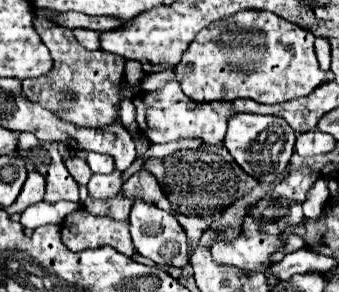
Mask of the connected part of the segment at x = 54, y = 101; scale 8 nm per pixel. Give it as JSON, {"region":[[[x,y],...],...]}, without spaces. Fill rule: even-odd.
{"region":[[[44,16],[34,18],[34,30],[48,46],[54,66],[48,74],[40,78],[24,80],[22,94],[30,102],[36,102],[48,108],[50,112],[54,112],[56,116],[60,116],[60,120],[80,128],[104,128],[114,124],[118,120],[122,100],[134,98],[134,90],[130,86],[122,88],[126,60],[120,56],[112,56],[110,52],[104,50],[94,50],[94,52],[86,50],[76,42],[72,30],[54,26]]]}

